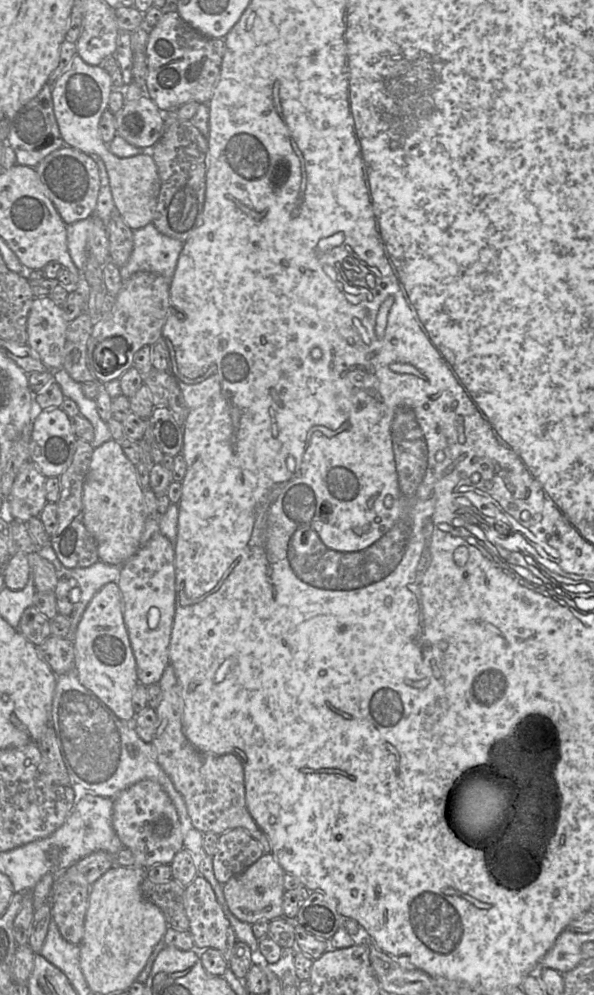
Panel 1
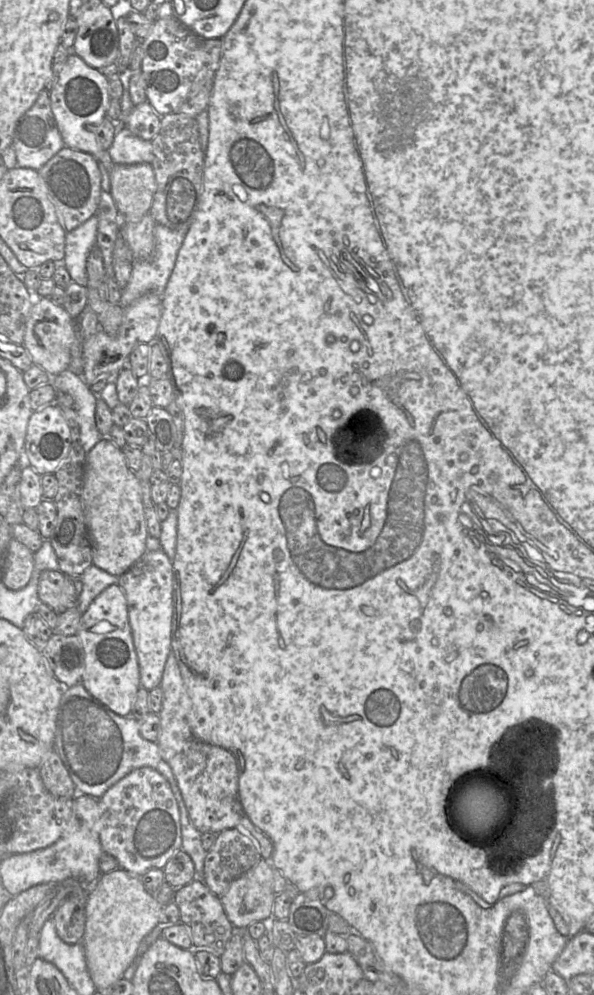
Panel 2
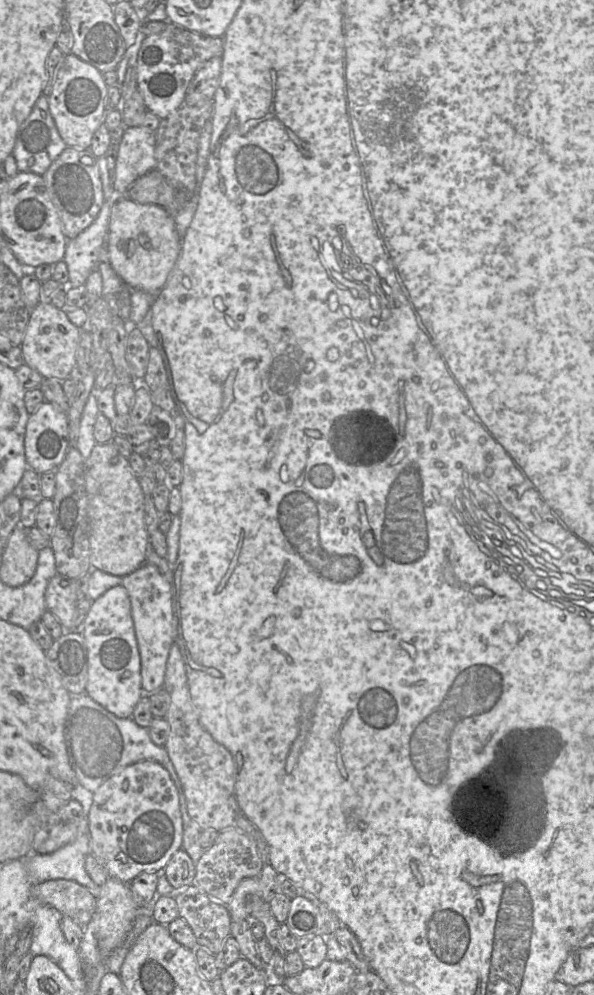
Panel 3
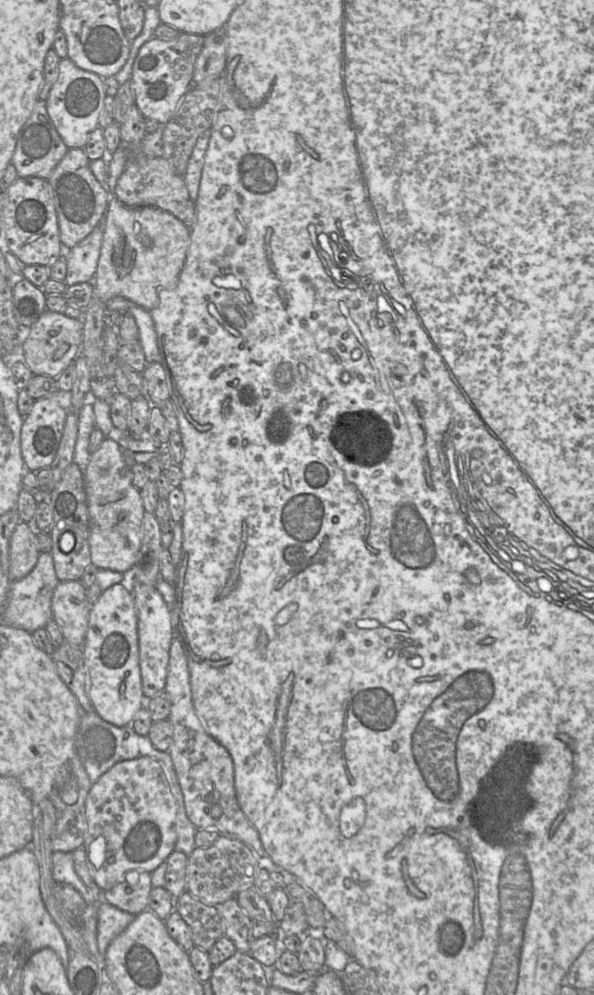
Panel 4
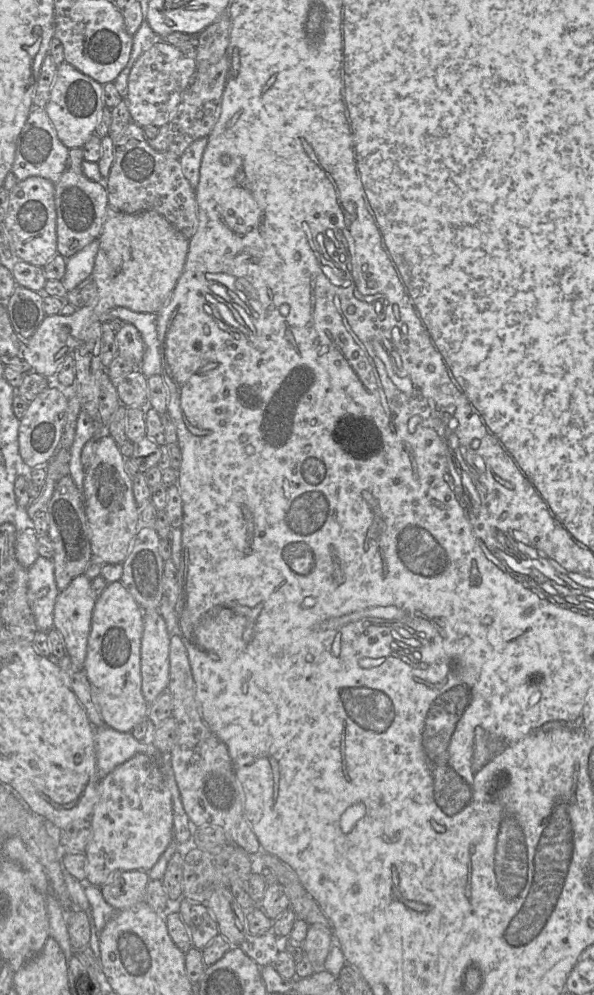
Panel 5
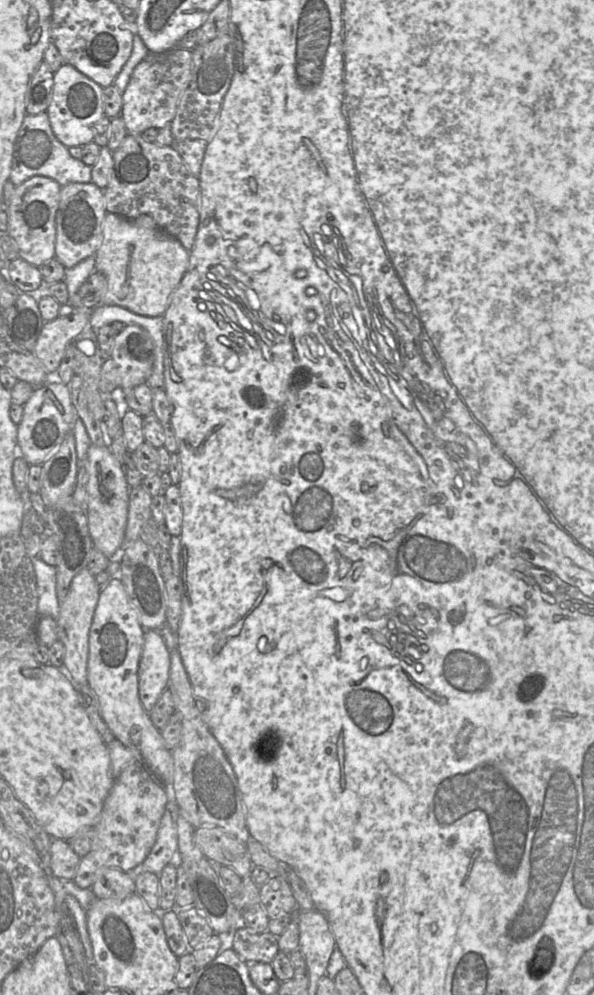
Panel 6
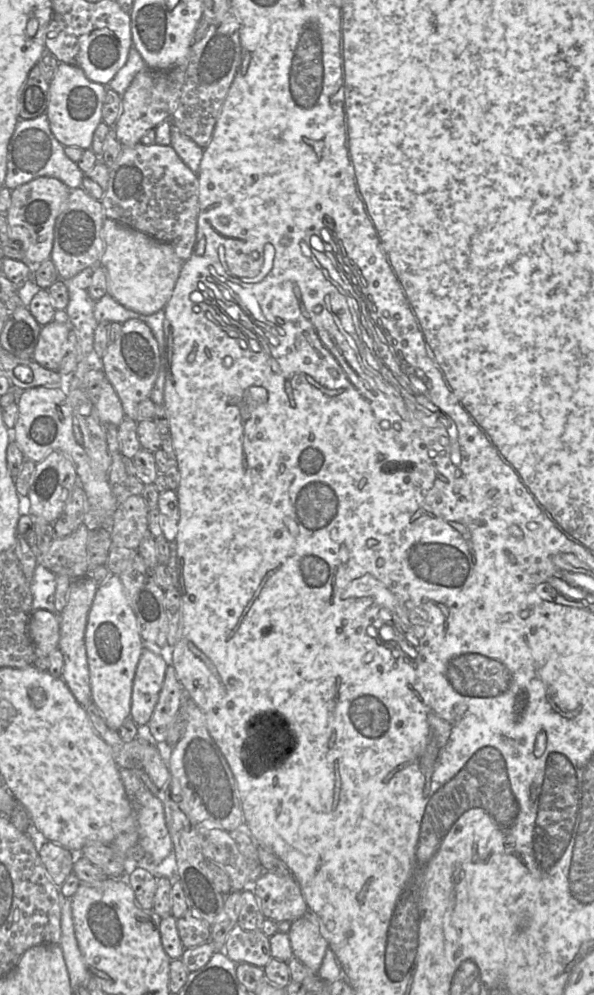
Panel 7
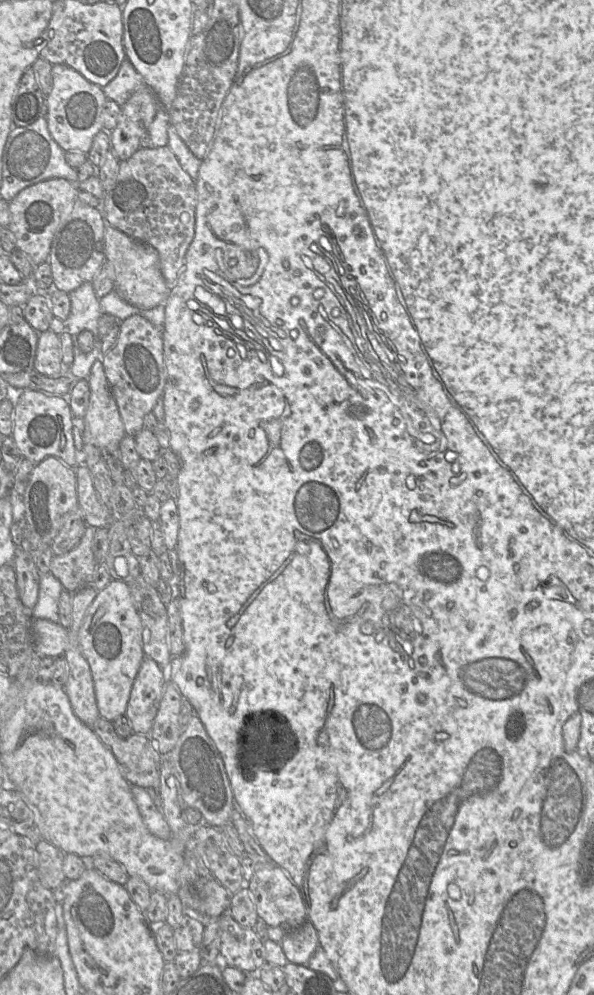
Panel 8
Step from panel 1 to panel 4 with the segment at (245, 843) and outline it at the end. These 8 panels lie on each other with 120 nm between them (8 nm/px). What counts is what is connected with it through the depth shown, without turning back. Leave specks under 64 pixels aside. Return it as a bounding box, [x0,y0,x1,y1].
[186,835,260,906]

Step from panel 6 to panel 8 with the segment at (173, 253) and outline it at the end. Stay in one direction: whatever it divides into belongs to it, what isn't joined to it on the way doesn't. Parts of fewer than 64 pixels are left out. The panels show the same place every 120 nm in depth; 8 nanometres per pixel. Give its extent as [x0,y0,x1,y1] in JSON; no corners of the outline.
[105,223,171,310]

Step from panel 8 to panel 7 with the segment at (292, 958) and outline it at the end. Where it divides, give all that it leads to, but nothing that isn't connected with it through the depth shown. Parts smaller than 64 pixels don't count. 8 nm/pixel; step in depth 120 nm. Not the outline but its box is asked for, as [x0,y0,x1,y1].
[288,911,328,974]

